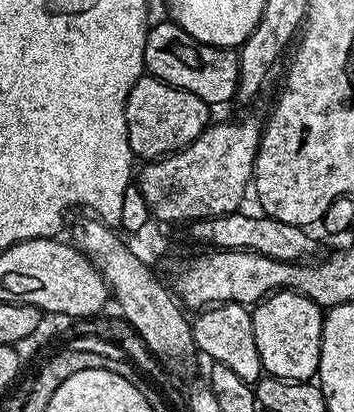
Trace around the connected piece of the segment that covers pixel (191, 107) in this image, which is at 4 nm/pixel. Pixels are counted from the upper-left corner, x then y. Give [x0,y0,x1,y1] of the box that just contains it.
[125,75,212,159]

